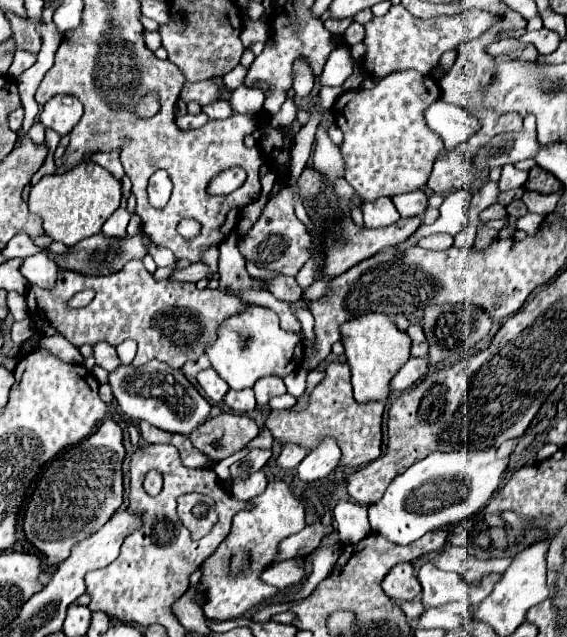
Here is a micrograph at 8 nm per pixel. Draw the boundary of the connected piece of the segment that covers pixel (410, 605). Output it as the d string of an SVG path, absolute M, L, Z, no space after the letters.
M415 599L415 601L407 601L407 603L401 603L401 609L405 609L405 613L407 613L407 619L409 621L415 621L417 617L421 617L421 613L423 613L423 603L419 601L419 599Z

